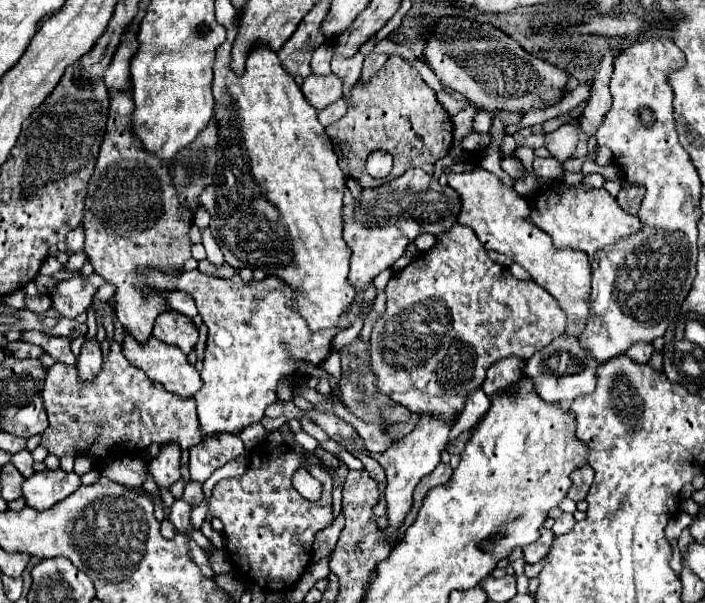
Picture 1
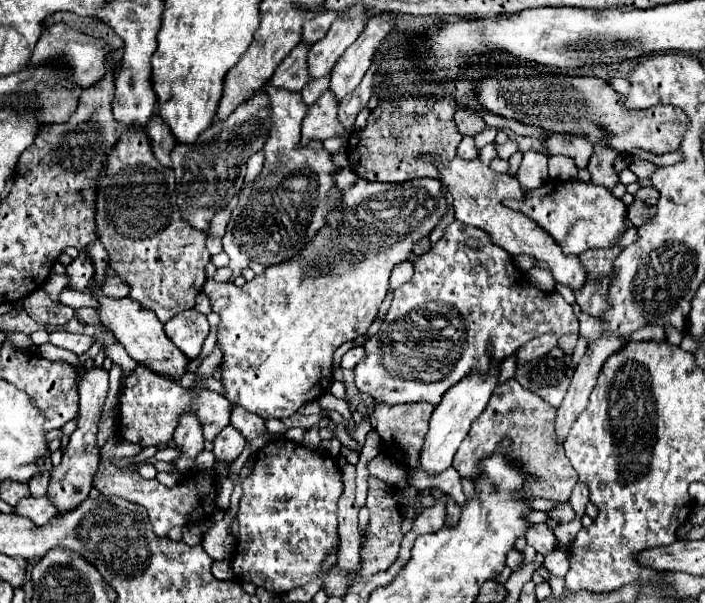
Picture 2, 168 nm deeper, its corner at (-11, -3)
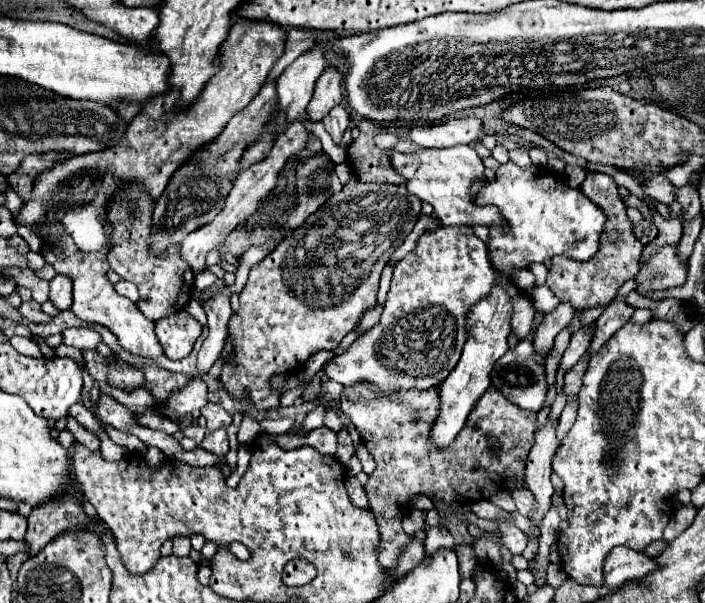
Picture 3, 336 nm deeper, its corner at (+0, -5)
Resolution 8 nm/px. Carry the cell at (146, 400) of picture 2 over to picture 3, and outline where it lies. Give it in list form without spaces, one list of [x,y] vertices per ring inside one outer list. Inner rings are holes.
[[[206,403],[204,409],[202,409],[202,415],[206,417],[206,427],[208,427],[210,431],[232,425],[232,415],[230,415],[228,411],[224,411],[220,405]]]

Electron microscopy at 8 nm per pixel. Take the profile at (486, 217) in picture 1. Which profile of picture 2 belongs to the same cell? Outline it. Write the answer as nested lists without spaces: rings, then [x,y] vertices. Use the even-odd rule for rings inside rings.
[[[427,157],[427,159],[437,165],[439,173],[441,173],[441,183],[453,193],[455,219],[463,221],[465,225],[483,229],[495,245],[503,247],[513,257],[525,253],[525,255],[545,263],[549,267],[549,271],[553,273],[555,283],[565,285],[573,291],[577,291],[579,287],[585,285],[587,271],[583,269],[579,257],[565,255],[559,249],[559,245],[555,245],[555,239],[545,229],[539,229],[539,225],[535,221],[531,221],[529,217],[525,217],[521,211],[515,211],[515,209],[509,209],[503,205],[503,199],[521,200],[524,197],[523,189],[515,177],[511,177],[507,173],[497,173],[491,167],[485,167],[479,159],[465,161],[465,159],[455,157],[447,167],[441,165],[435,157]]]

